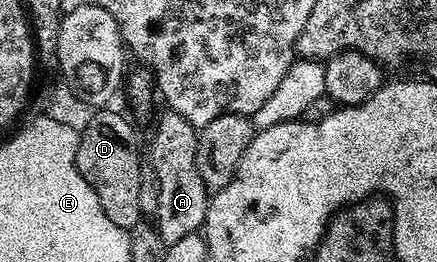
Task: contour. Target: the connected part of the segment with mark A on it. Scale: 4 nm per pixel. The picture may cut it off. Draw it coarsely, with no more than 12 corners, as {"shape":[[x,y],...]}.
{"shape":[[168,109],[150,158],[159,242],[203,228],[210,194],[195,169],[197,128]]}

